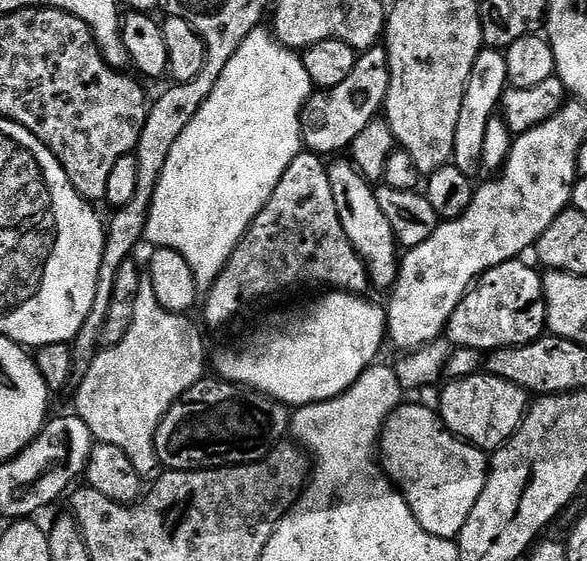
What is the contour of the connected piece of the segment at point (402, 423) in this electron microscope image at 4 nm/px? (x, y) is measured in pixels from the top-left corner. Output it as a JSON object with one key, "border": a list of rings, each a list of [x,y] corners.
{"border":[[[403,404],[382,427],[380,461],[387,478],[401,490],[416,520],[432,536],[457,539],[480,492],[484,492],[488,458],[478,447],[450,433],[446,423],[426,406]]]}

